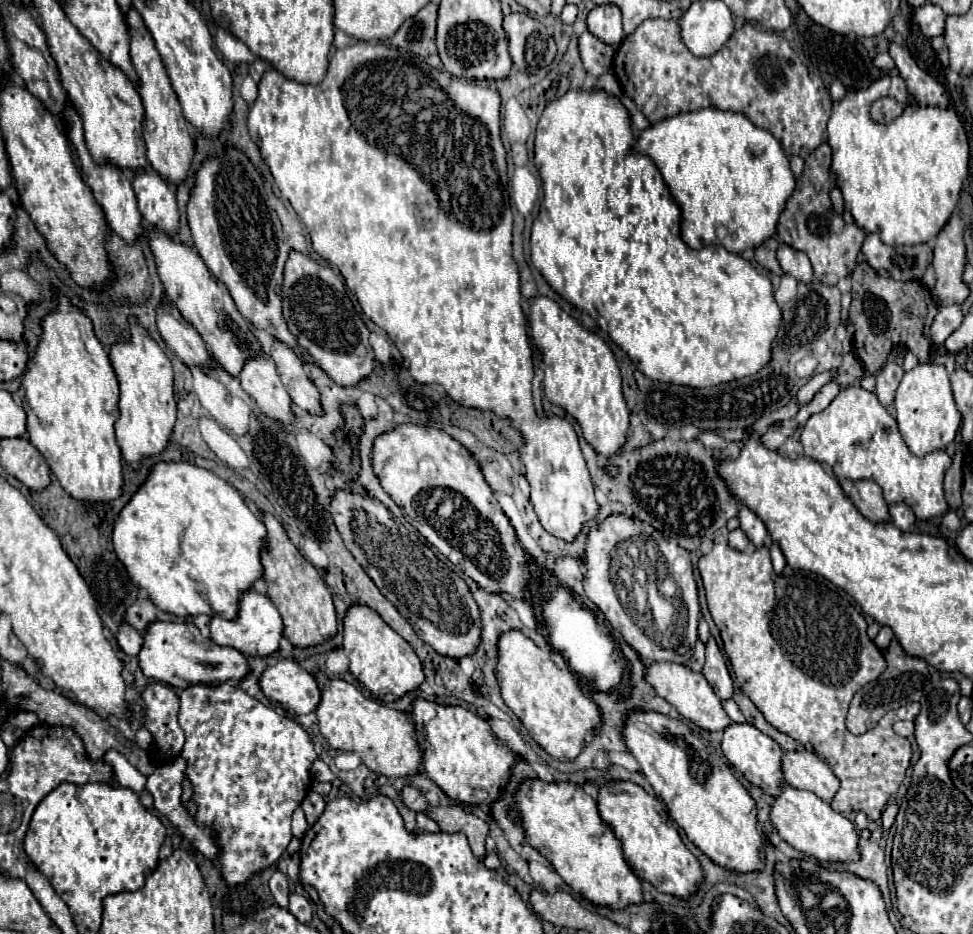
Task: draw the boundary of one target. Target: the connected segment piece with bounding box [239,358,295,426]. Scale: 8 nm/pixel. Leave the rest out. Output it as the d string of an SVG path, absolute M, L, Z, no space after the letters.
M251 358L239 374L239 382L243 390L257 402L259 410L285 426L295 422L293 400L285 392L277 376L277 368L269 358Z

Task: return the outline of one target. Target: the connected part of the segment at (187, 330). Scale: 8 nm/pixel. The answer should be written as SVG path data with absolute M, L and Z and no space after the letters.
M163 300L163 306L157 310L157 328L171 352L175 352L185 366L211 370L213 356L209 354L203 338L199 332L181 318L179 310L169 302Z

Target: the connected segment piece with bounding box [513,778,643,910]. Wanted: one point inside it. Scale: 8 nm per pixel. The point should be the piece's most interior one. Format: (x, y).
(561, 820)

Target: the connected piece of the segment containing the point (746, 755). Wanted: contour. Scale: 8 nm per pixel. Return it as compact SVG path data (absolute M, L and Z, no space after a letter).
M731 724L723 732L723 742L721 742L725 758L731 762L731 766L741 772L753 786L759 786L765 794L771 798L781 796L785 788L785 776L783 776L783 766L781 766L781 756L783 750L775 740L753 728L751 724Z

